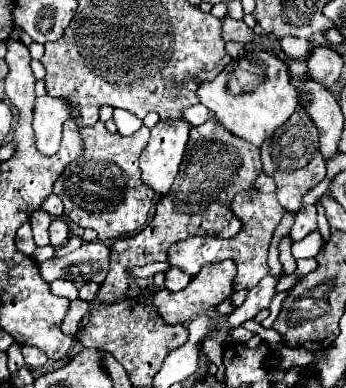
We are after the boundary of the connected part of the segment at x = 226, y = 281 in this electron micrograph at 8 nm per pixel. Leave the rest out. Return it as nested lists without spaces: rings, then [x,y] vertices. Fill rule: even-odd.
[[[221,261],[221,263],[209,263],[205,265],[193,279],[191,283],[183,289],[183,291],[167,291],[167,289],[161,289],[161,291],[155,291],[153,297],[151,297],[151,303],[161,311],[163,319],[167,323],[187,323],[187,321],[193,321],[195,315],[201,315],[201,313],[209,313],[211,309],[215,309],[217,303],[221,303],[225,297],[229,297],[233,293],[233,275],[237,271],[237,265],[233,261]]]

